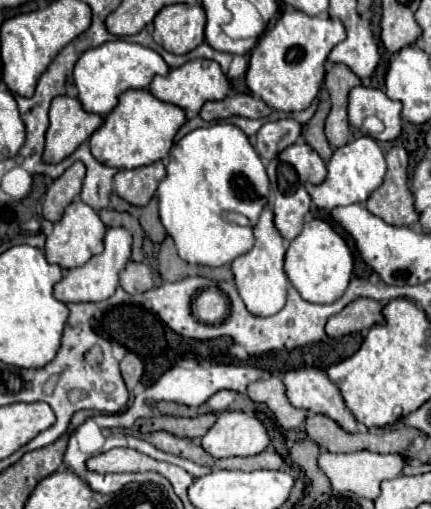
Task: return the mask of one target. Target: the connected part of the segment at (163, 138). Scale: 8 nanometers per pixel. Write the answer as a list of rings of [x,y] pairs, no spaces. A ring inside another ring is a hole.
[[[126,90],[118,98],[118,106],[104,118],[104,124],[92,134],[90,148],[98,162],[116,168],[138,168],[164,160],[174,144],[174,136],[186,122],[186,112],[176,104],[156,100],[148,90]]]

